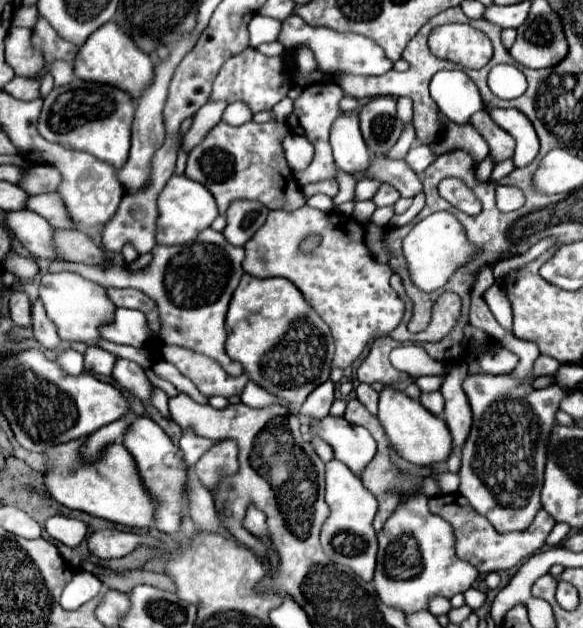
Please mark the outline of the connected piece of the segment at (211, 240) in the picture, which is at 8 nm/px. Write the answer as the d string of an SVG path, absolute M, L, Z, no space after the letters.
M204 229L192 243L180 247L160 247L152 249L154 257L150 265L140 271L130 271L124 263L122 255L116 253L108 263L102 265L86 265L86 263L68 263L68 261L52 261L50 271L74 271L102 287L134 287L146 293L160 311L160 341L166 345L180 345L190 351L202 353L210 359L216 359L220 367L232 375L240 377L240 363L228 359L224 351L226 329L224 319L228 311L230 297L240 283L244 249L232 247L222 233L214 229Z

